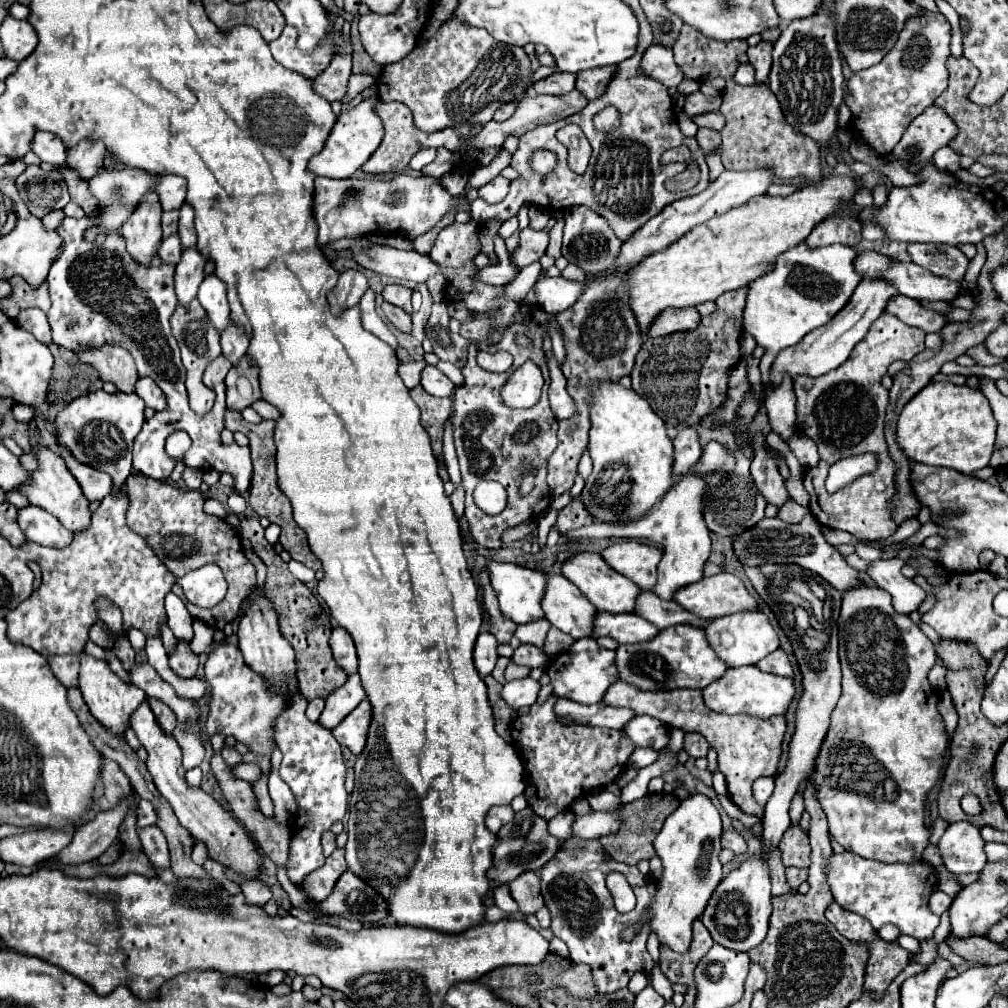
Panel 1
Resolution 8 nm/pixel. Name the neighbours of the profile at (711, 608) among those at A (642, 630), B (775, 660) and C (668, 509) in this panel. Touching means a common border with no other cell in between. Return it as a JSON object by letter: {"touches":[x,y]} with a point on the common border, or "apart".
{"A":"apart","B":"apart","C":{"touches":[684,585]}}

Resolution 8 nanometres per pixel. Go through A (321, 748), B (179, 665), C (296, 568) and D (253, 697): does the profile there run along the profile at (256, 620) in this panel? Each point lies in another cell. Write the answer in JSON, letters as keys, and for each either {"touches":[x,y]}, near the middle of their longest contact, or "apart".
{"A":{"touches":[289,685]},"B":"apart","C":"apart","D":{"touches":[259,673]}}

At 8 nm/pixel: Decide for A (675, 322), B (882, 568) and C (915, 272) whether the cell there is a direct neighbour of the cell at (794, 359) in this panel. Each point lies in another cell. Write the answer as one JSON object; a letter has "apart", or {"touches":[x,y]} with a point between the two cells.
{"A":"apart","B":"apart","C":{"touches":[884,280]}}

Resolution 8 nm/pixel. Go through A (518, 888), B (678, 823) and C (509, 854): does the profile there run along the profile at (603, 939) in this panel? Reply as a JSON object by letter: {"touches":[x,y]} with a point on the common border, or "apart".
{"A":{"touches":[540,889]},"B":{"touches":[652,899]},"C":{"touches":[550,859]}}

